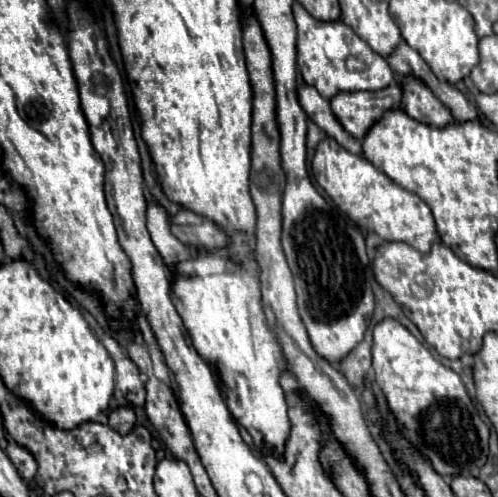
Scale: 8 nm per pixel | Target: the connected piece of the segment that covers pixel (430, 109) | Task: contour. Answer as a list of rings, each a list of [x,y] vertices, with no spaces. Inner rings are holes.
[[[413,76],[405,78],[403,82],[403,110],[413,120],[423,120],[423,124],[439,124],[439,128],[455,120],[449,108],[439,102],[421,80]]]

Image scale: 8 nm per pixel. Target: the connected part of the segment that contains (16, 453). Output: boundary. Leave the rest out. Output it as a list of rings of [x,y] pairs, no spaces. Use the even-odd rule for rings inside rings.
[[[9,442],[9,446],[7,446],[5,452],[11,458],[11,462],[15,464],[15,468],[19,470],[19,474],[25,480],[33,480],[33,476],[37,474],[37,462],[35,462],[33,454],[27,448],[19,446],[17,442]]]

